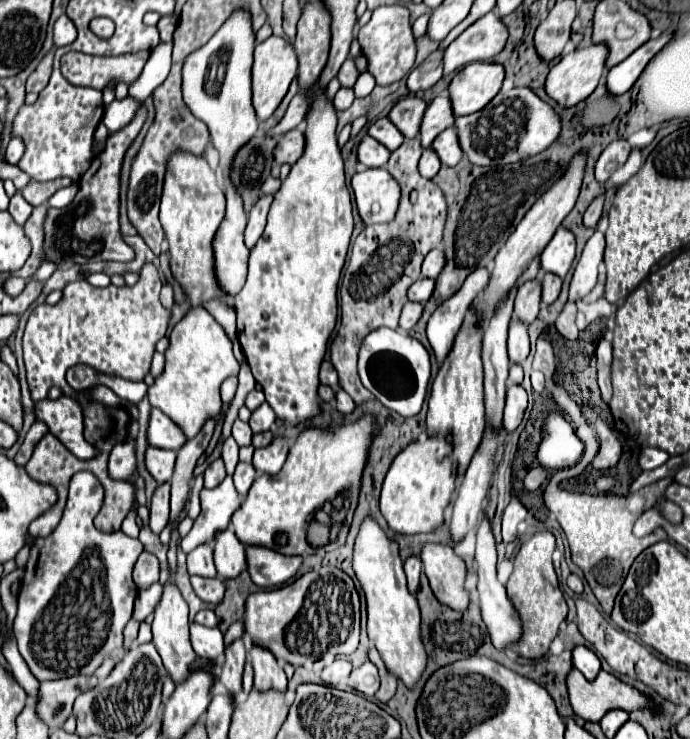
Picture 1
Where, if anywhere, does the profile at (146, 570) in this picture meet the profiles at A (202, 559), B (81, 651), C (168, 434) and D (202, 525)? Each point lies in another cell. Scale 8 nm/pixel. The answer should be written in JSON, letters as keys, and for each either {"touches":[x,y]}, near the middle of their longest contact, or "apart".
{"A":"apart","B":{"touches":[132,571]},"C":"apart","D":"apart"}

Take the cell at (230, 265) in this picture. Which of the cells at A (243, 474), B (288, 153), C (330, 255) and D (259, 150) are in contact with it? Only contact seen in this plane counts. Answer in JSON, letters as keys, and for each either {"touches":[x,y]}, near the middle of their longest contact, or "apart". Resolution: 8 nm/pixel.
{"A":"apart","B":"apart","C":{"touches":[246,275]},"D":{"touches":[239,195]}}

